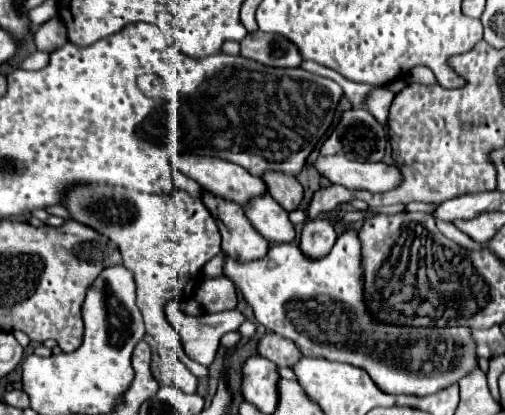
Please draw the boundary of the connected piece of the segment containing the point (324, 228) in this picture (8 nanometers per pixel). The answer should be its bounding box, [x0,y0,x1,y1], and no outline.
[300,218,336,258]

